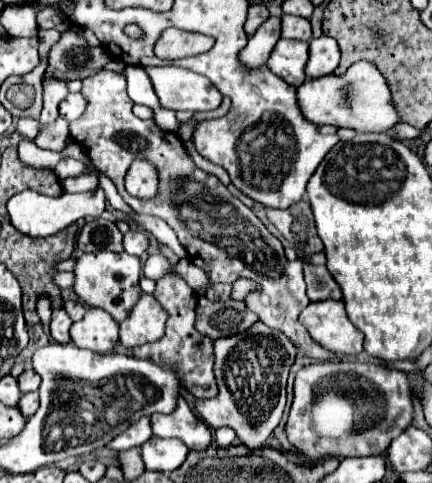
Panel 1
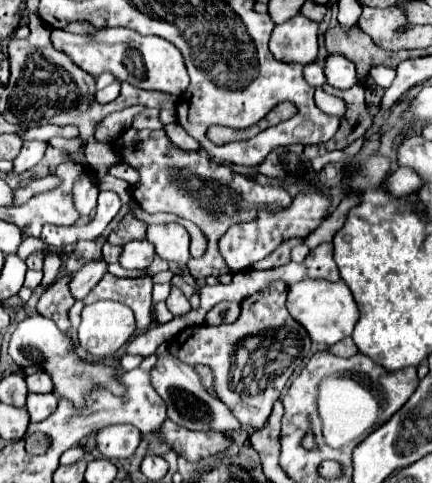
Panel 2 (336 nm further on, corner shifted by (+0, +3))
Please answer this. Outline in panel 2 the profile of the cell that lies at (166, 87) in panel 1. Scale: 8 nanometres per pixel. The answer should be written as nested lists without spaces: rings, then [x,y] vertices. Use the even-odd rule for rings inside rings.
[[[99,27],[95,33],[73,35],[63,29],[51,31],[51,43],[59,51],[71,57],[71,61],[85,73],[97,77],[105,71],[121,83],[131,83],[139,89],[155,89],[179,97],[189,85],[189,77],[183,65],[183,55],[169,41],[157,35],[139,35],[129,27]]]

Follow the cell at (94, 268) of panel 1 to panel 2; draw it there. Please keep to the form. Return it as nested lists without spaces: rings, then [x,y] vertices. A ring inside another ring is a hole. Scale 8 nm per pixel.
[[[147,239],[129,241],[127,245],[123,245],[123,253],[121,253],[119,263],[125,269],[145,269],[151,265],[153,257],[155,257],[153,243],[149,243]]]

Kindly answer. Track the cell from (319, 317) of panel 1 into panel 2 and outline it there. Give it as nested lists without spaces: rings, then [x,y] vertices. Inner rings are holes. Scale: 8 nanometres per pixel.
[[[307,277],[289,289],[287,309],[289,309],[291,317],[297,319],[307,329],[307,333],[311,335],[313,341],[325,343],[325,345],[333,345],[333,343],[349,337],[359,319],[357,303],[353,299],[351,289],[345,285],[345,281],[331,283],[325,279],[309,279]]]

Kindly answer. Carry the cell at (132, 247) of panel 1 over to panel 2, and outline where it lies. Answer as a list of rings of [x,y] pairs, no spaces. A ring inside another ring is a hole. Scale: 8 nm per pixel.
[[[181,223],[167,225],[149,225],[147,239],[155,245],[159,257],[175,261],[179,265],[189,263],[189,233]]]

